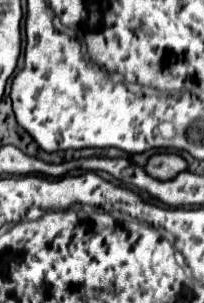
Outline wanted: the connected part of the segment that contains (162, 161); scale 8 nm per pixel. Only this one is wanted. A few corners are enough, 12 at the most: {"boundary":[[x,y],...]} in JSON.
{"boundary":[[169,152],[151,156],[145,172],[173,180],[187,170],[187,160]]}

